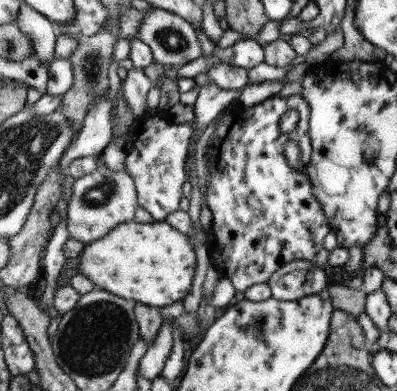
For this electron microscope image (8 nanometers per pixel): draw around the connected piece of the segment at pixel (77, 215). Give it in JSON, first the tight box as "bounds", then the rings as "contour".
{"bounds":[66,161,140,244],"contour":[[[102,161],[94,173],[74,180],[69,193],[72,194],[69,196],[66,224],[70,238],[85,244],[102,238],[120,224],[134,220],[140,207],[135,178],[128,173],[127,165],[120,171],[112,171]]]}

